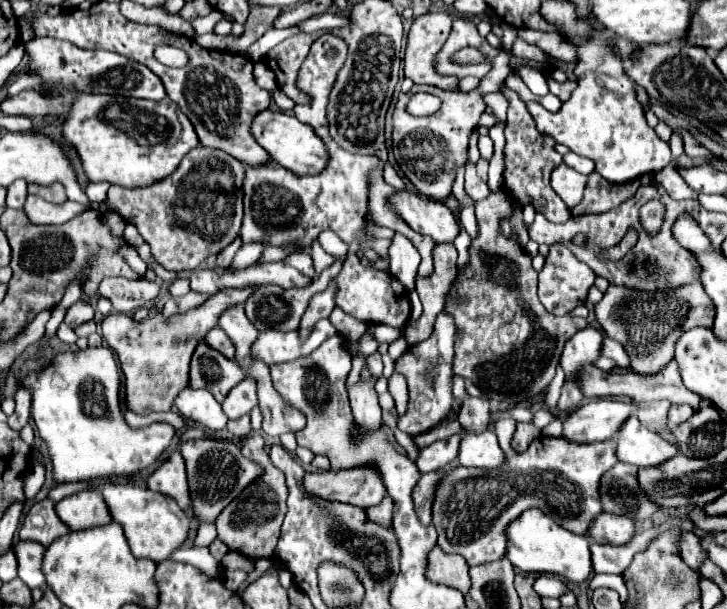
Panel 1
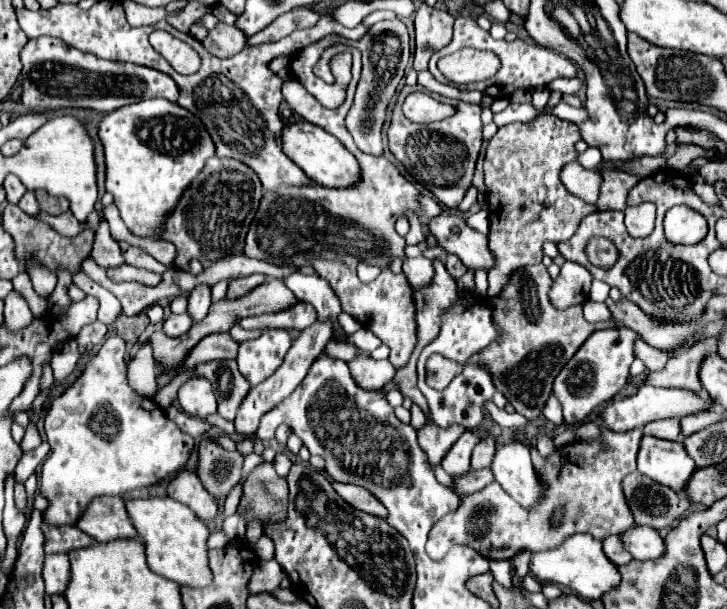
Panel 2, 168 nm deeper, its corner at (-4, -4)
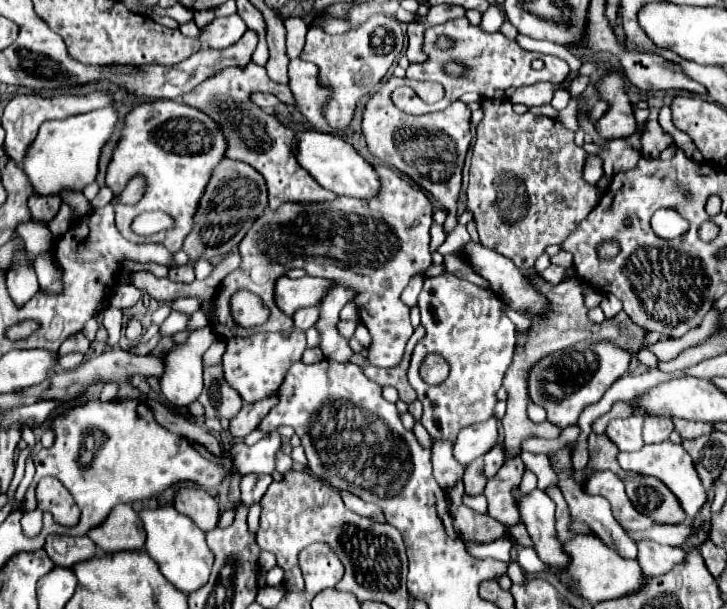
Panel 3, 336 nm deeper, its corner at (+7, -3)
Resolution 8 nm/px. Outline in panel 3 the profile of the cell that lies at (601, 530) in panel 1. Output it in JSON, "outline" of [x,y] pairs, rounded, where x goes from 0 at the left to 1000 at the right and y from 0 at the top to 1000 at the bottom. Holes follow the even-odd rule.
{"outline":[[[879,888],[879,924],[890,947],[906,947],[920,941],[928,928],[942,921],[945,905],[937,898],[915,898],[901,888]]]}

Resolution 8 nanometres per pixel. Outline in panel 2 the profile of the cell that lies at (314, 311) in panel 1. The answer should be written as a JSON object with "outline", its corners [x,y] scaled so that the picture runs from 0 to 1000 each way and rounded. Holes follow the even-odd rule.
{"outline":[[[435,525],[426,539],[415,542],[410,548],[410,555],[402,562],[402,571],[396,575],[388,601],[366,624],[366,627],[358,627],[355,634],[344,637],[341,650],[336,654],[336,660],[330,663],[327,670],[327,680],[322,686],[322,696],[325,696],[325,709],[333,713],[333,716],[347,716],[352,709],[352,700],[360,686],[363,677],[374,673],[374,667],[380,667],[380,660],[391,657],[396,647],[402,647],[402,640],[407,640],[407,634],[418,624],[426,598],[435,591],[435,585],[446,575],[446,568],[451,565],[451,558],[457,555],[457,545],[459,545],[459,532],[457,525]]]}

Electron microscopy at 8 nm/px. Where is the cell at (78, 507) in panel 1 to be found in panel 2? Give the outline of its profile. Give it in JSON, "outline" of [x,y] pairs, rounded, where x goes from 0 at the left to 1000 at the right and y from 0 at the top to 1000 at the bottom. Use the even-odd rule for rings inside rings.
{"outline":[[[132,814],[110,844],[105,864],[135,890],[157,883],[184,883],[187,874],[176,857],[171,821],[165,814]]]}

